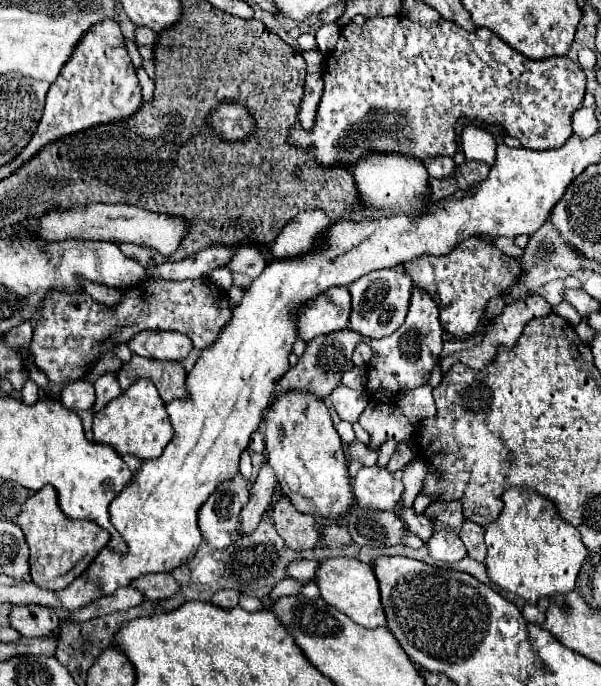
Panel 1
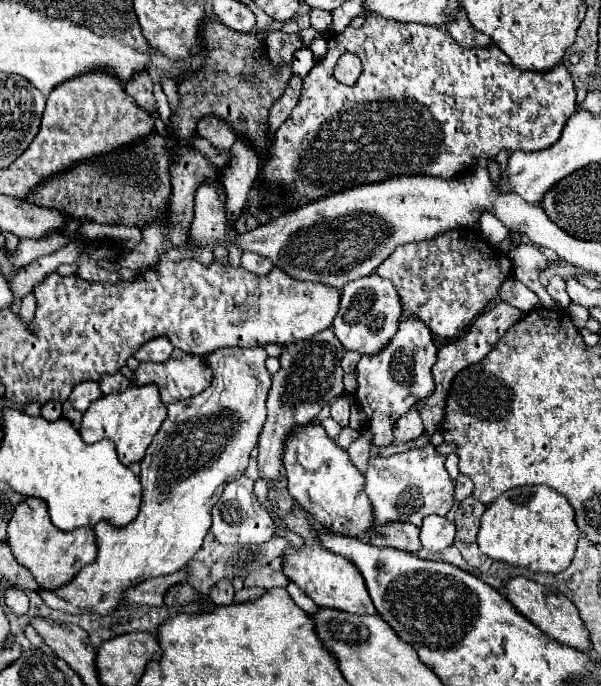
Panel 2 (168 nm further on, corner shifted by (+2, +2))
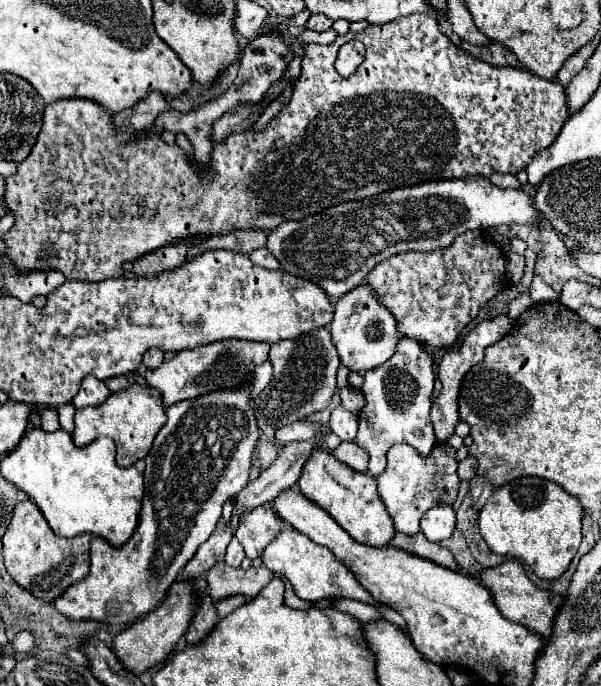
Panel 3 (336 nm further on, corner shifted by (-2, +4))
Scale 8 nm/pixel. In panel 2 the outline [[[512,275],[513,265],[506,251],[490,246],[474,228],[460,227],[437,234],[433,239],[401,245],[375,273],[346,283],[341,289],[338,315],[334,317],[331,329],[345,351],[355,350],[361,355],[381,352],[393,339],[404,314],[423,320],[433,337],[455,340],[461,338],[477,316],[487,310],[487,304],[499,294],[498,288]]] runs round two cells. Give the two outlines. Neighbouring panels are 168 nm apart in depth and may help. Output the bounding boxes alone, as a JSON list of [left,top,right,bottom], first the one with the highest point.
[[375,227,513,340],[331,273,402,355]]

